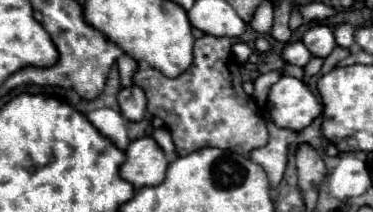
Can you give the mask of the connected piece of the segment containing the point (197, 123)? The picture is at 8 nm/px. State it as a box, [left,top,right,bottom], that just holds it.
[134,35,268,157]

